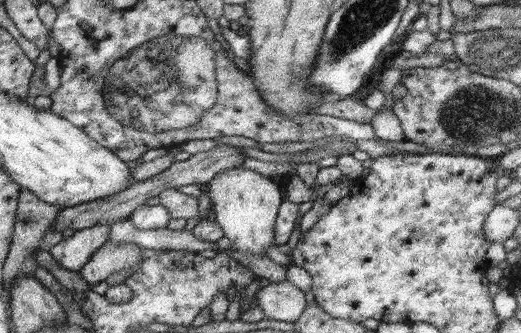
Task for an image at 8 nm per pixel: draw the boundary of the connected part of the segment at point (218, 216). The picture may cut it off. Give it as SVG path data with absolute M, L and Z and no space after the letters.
M243 165L219 172L207 185L212 202L211 209L215 215L214 220L223 229L224 236L229 238L231 247L244 253L266 256L263 249L275 245L274 224L280 204L284 201L281 188L278 188L268 176L245 168Z

